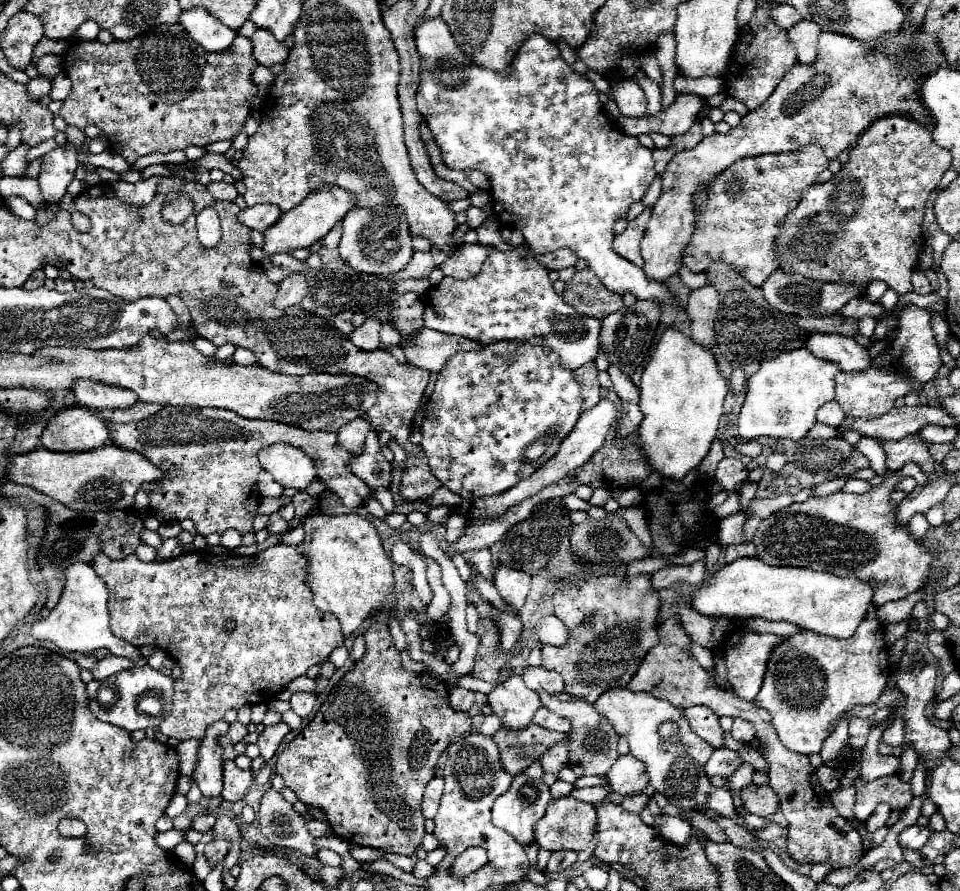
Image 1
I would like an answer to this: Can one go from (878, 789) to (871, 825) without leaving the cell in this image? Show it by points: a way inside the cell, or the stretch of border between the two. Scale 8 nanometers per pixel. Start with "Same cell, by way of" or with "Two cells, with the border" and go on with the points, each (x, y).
Two cells, with the border (864, 823), (870, 818), (870, 815), (872, 815), (880, 803), (887, 803), (893, 811)

